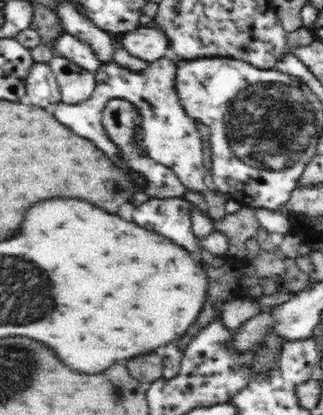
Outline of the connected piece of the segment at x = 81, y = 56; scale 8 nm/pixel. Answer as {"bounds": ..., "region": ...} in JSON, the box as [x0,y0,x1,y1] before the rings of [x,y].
{"bounds":[52,32,102,73],"region":[[[61,32],[53,40],[52,47],[55,56],[68,58],[71,62],[84,67],[89,72],[94,73],[102,65],[101,61],[97,59],[97,55],[95,55],[87,43],[84,43],[68,32]]]}

